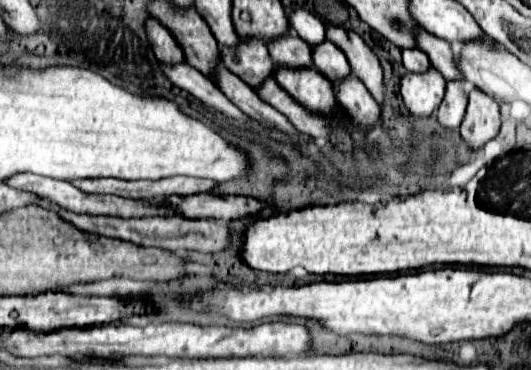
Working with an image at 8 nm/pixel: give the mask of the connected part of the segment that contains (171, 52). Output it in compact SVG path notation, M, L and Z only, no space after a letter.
M147 19L145 25L147 25L147 39L149 39L157 59L161 59L163 63L181 63L183 51L175 43L169 29L163 27L157 19Z

